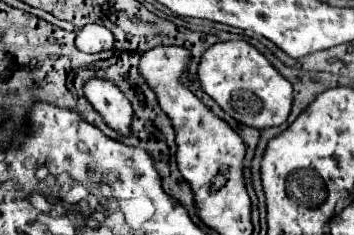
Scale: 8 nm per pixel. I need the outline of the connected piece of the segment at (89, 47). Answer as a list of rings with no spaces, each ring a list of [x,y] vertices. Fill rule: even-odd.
[[[86,25],[76,35],[76,47],[84,53],[100,53],[104,49],[112,49],[114,37],[102,25]]]

